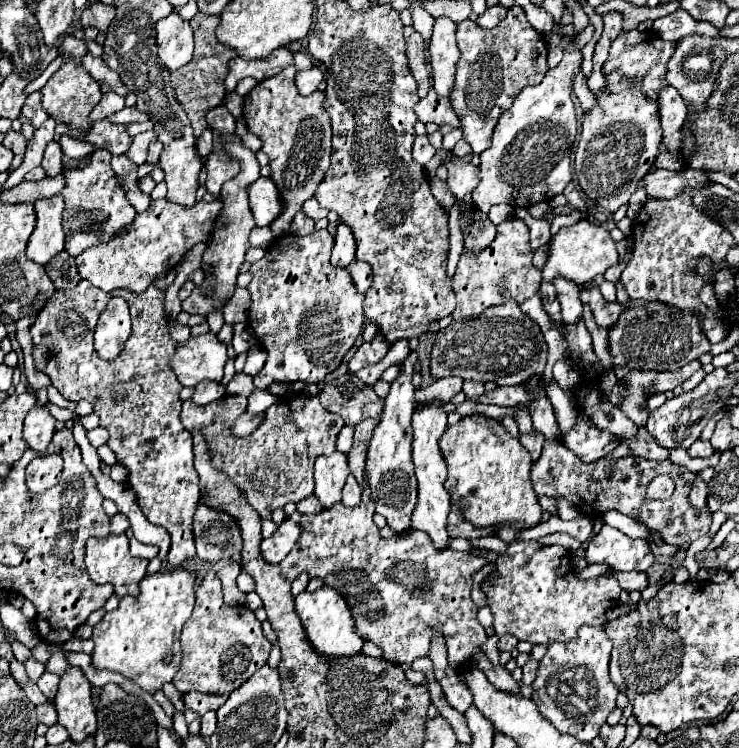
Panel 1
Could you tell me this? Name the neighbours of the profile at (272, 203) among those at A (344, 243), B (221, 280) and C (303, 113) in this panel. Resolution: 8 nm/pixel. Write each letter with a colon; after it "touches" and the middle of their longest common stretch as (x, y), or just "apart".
A: apart
B: touches (248, 200)
C: touches (278, 198)

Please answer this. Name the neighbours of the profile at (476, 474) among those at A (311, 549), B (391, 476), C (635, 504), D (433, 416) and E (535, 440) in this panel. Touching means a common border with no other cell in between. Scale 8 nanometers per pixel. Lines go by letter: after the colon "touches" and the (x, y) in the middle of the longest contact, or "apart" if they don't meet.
A: apart
B: apart
C: touches (531, 481)
D: touches (445, 464)
E: touches (526, 450)

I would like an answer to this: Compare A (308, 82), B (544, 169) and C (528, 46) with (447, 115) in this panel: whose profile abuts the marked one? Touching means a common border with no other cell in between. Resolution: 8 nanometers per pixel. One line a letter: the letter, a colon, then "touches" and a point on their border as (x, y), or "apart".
A: apart
B: apart
C: touches (454, 111)

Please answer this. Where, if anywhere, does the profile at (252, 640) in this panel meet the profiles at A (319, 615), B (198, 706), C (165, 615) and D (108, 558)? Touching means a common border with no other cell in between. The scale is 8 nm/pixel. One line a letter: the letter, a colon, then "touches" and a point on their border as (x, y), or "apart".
A: apart
B: touches (206, 693)
C: touches (180, 635)
D: apart

